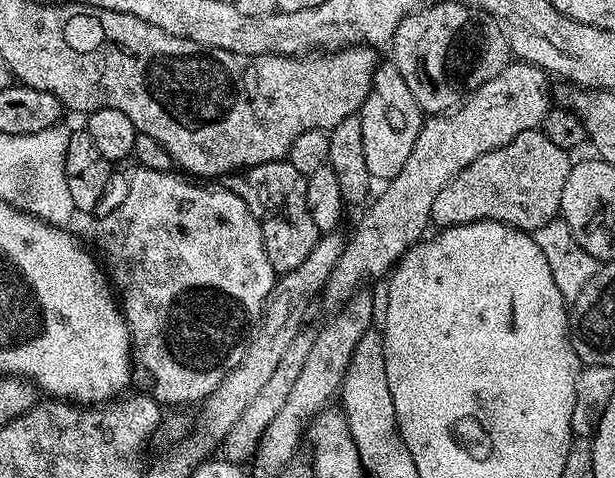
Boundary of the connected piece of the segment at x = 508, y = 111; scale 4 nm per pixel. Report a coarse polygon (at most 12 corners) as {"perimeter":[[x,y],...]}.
{"perimeter":[[511,62],[430,115],[364,209],[323,300],[348,304],[426,235],[475,158],[540,125],[546,73]]}

